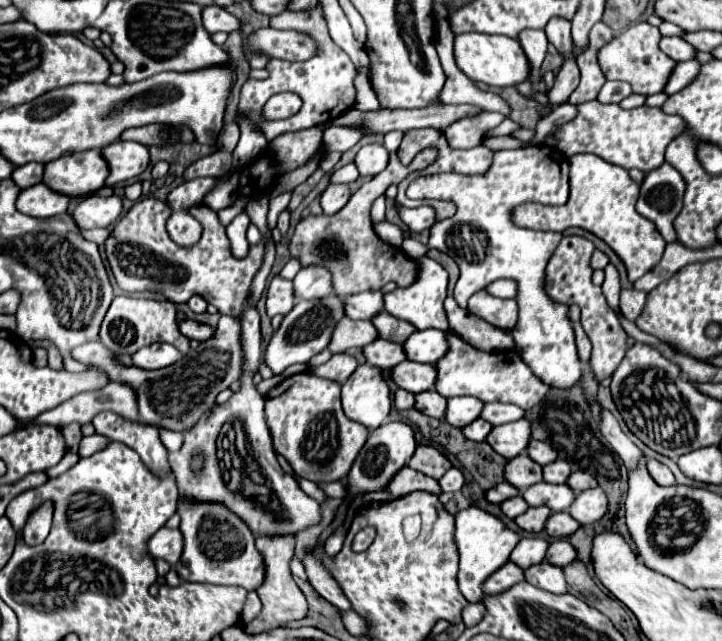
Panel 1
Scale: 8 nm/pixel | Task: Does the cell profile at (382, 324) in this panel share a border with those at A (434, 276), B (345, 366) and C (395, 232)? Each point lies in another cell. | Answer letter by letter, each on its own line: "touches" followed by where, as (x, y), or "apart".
A: touches (400, 318)
B: apart
C: apart

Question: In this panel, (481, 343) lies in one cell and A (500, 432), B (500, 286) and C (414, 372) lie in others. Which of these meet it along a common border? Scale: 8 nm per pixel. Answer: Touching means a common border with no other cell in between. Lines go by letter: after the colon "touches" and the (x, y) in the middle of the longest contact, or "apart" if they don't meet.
A: apart
B: apart
C: apart

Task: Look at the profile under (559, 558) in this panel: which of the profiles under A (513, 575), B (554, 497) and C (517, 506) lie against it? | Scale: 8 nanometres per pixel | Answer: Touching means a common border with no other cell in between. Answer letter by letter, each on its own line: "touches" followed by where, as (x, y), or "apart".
A: apart
B: apart
C: apart

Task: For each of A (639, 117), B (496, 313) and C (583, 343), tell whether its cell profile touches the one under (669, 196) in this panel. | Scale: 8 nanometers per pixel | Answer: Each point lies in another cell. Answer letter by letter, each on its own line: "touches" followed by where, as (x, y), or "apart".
A: touches (655, 167)
B: apart
C: apart

